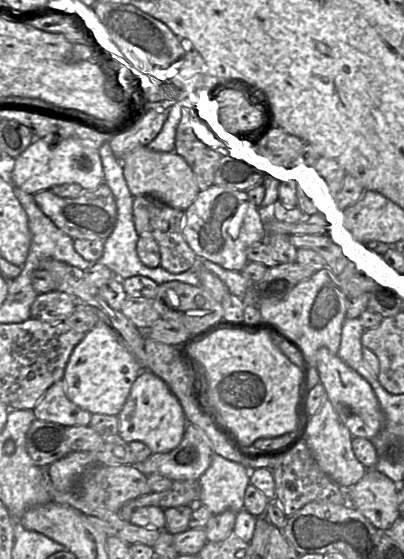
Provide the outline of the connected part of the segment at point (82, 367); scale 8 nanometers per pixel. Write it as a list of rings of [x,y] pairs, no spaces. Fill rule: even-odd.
[[[97,321],[73,349],[63,377],[65,392],[78,407],[91,414],[118,416],[142,371],[142,365],[105,323]]]

